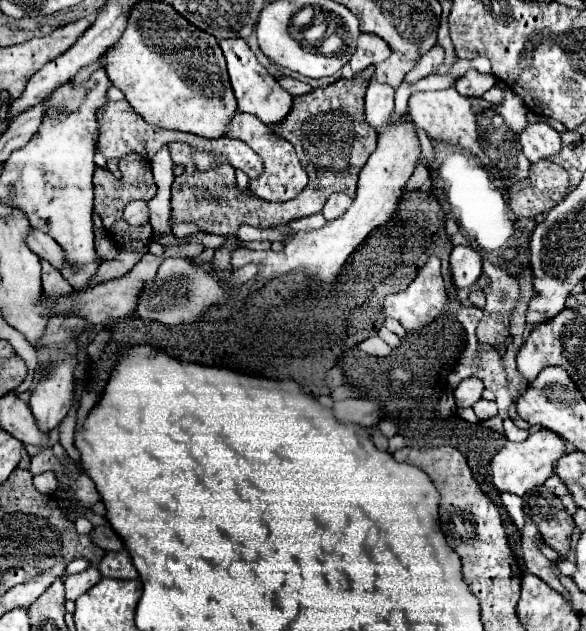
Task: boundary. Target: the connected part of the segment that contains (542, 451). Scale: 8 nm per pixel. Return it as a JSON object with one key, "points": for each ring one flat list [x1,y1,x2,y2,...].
{"points":[[538,430,530,434,524,442,508,442,490,462,490,472,492,472,492,484,500,492,512,492,516,496,526,494,528,490,542,486,556,470,556,464,560,456,566,454,566,444,558,434,552,434,548,430]]}

